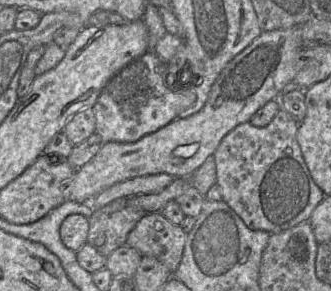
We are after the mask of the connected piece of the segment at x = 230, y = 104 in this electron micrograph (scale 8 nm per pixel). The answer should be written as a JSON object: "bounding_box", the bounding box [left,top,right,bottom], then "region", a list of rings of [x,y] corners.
{"bounding_box":[67,26,302,203],"region":[[[294,26],[287,29],[281,29],[281,30],[273,30],[273,31],[262,31],[261,34],[254,39],[250,45],[248,45],[243,51],[241,51],[239,54],[237,54],[228,64],[227,66],[222,70],[216,81],[211,87],[208,99],[203,106],[203,108],[187,117],[187,118],[176,118],[166,126],[160,128],[159,130],[148,134],[141,139],[137,140],[136,142],[131,143],[120,143],[120,142],[107,142],[102,145],[100,150],[97,152],[97,154],[84,166],[76,170],[76,173],[72,179],[72,181],[69,183],[67,187],[67,200],[75,201],[77,203],[84,203],[87,200],[93,200],[94,197],[96,197],[98,194],[100,194],[105,189],[113,186],[114,184],[126,181],[131,178],[135,177],[141,177],[141,176],[148,176],[148,175],[154,175],[154,174],[161,174],[166,173],[174,176],[175,178],[182,177],[182,178],[190,178],[191,175],[206,161],[206,159],[210,156],[213,156],[215,150],[219,146],[222,139],[235,127],[238,125],[249,122],[252,118],[252,116],[261,108],[263,107],[268,101],[273,99],[279,99],[279,96],[281,95],[281,91],[283,88],[292,82],[296,75],[296,63],[298,61],[298,56],[302,47],[302,29],[300,26]]]}

